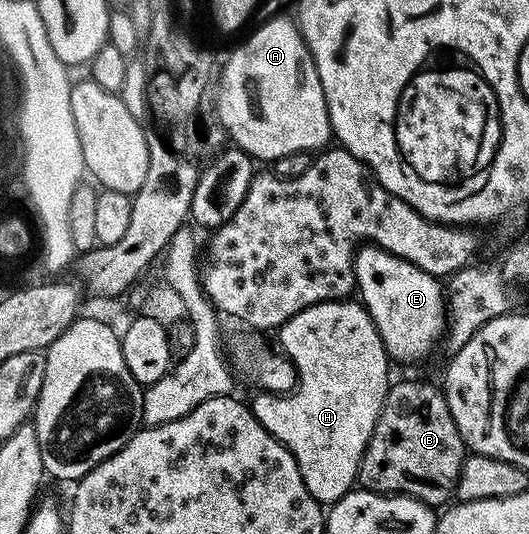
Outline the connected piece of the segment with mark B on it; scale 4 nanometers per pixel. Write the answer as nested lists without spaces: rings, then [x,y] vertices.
[[[404,380],[389,387],[374,434],[364,451],[360,463],[358,484],[361,489],[381,494],[403,494],[413,496],[424,504],[447,505],[453,499],[460,471],[464,465],[466,449],[458,426],[450,414],[443,391],[432,384],[419,384],[416,380]]]

